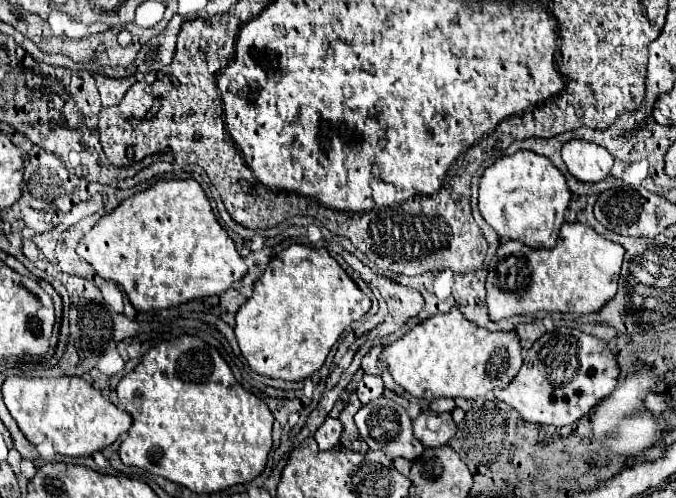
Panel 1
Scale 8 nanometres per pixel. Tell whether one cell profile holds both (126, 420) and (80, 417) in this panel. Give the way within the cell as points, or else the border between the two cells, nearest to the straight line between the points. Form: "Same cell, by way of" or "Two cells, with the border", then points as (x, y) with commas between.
Same cell, by way of (93, 427)

